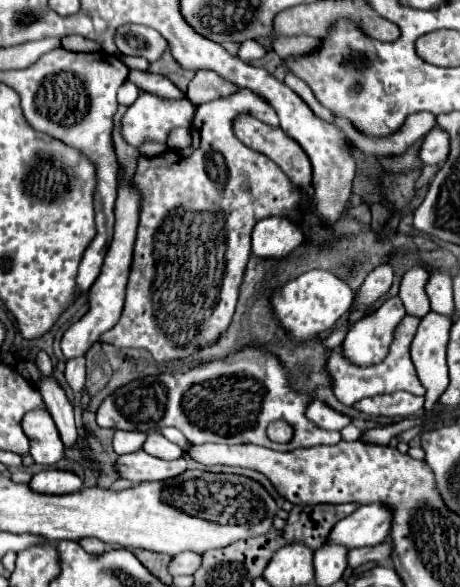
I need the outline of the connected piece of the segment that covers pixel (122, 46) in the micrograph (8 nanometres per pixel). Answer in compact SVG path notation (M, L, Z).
M122 26L114 34L114 44L122 54L142 56L146 60L158 60L168 48L156 30L146 26Z

